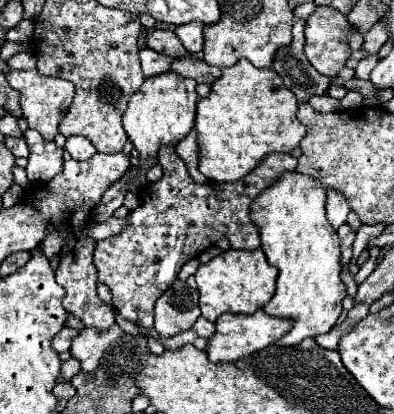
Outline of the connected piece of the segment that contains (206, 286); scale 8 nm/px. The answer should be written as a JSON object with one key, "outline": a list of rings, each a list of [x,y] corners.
{"outline":[[[227,250],[215,256],[211,262],[203,264],[195,272],[195,282],[199,288],[201,312],[207,320],[215,322],[225,312],[253,314],[263,308],[275,294],[277,270],[267,262],[263,250]]]}

